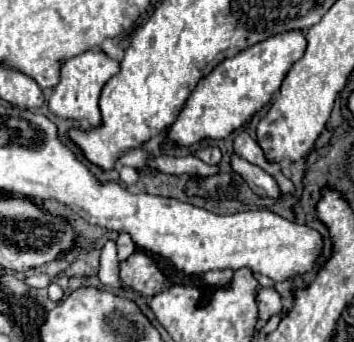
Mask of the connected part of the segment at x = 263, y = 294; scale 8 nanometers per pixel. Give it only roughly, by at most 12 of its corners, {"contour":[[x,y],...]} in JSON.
{"contour":[[273,288],[257,294],[259,320],[281,314],[281,296]]}

